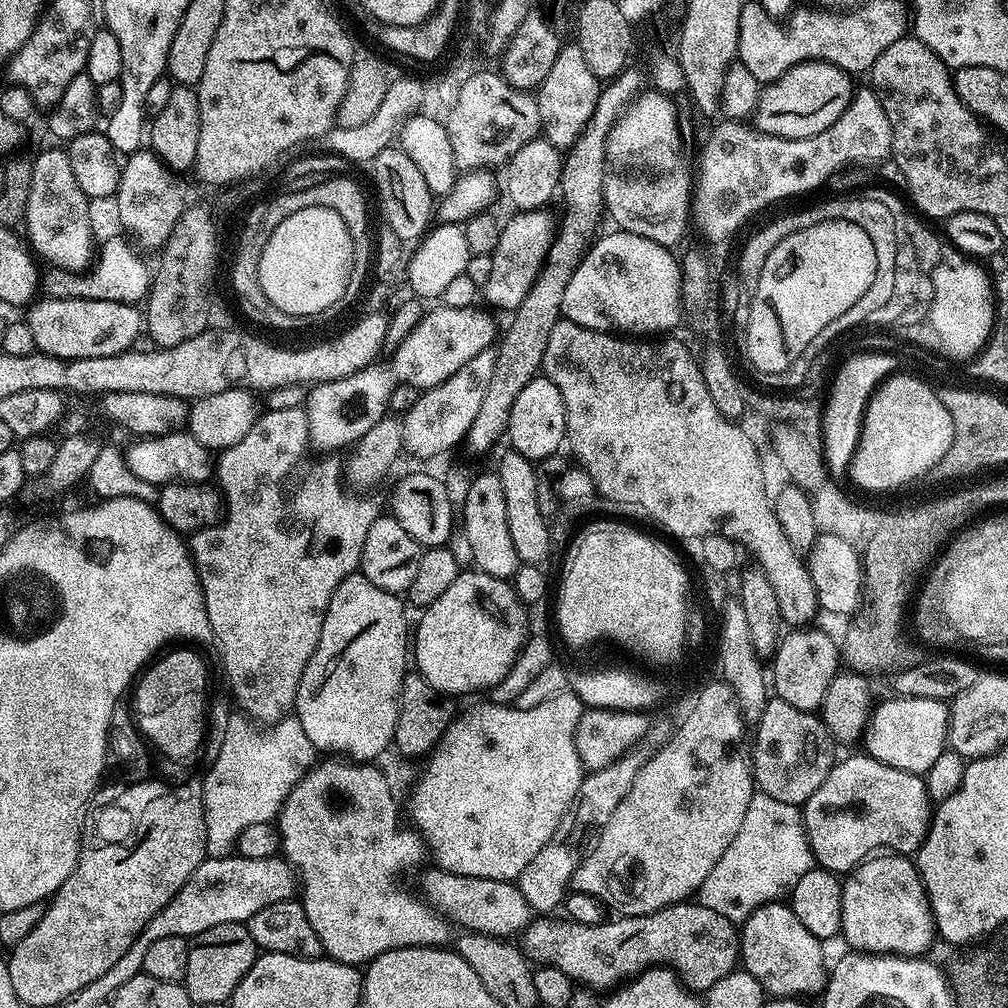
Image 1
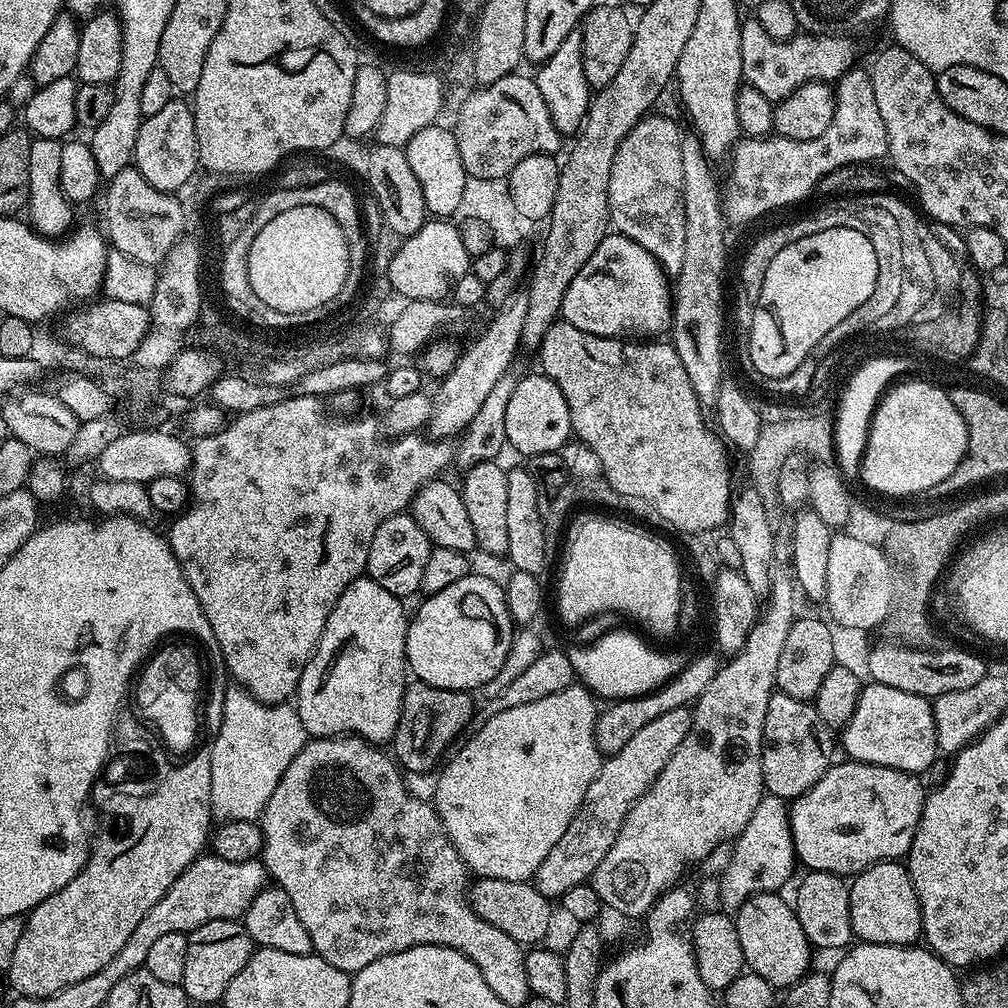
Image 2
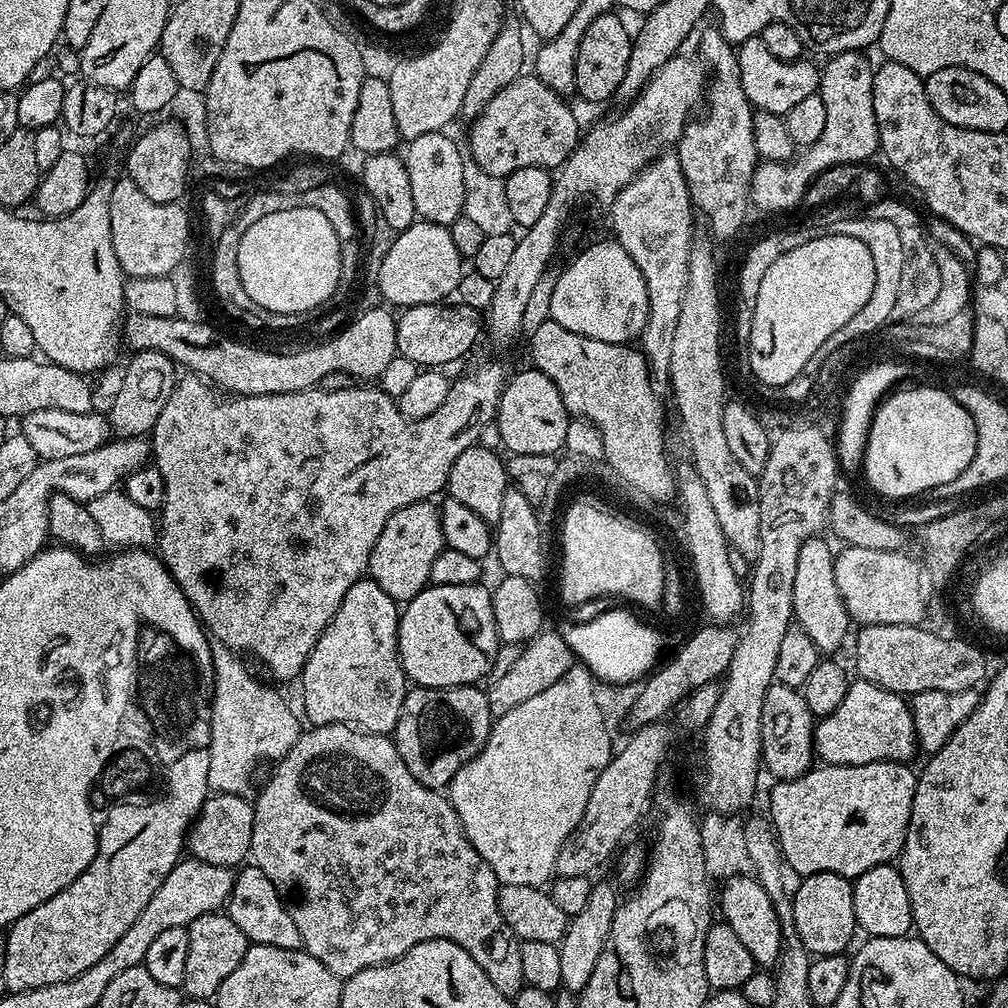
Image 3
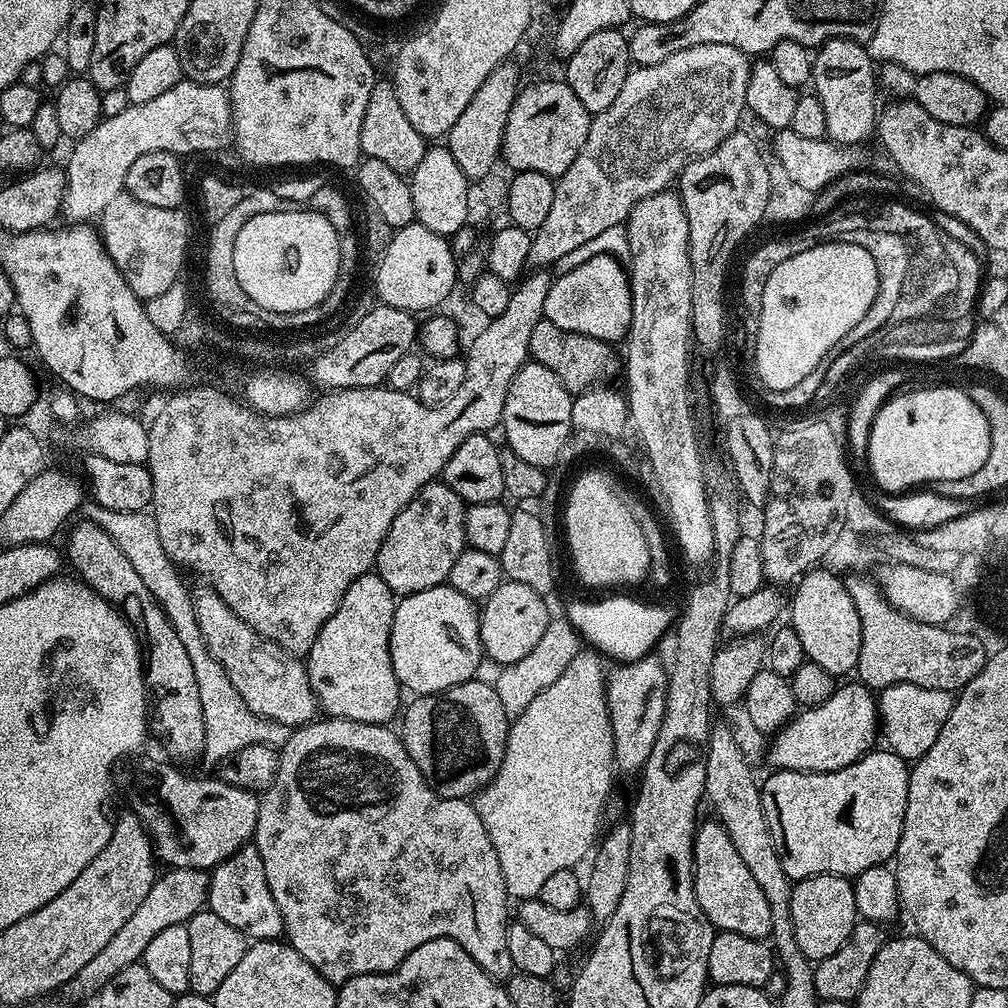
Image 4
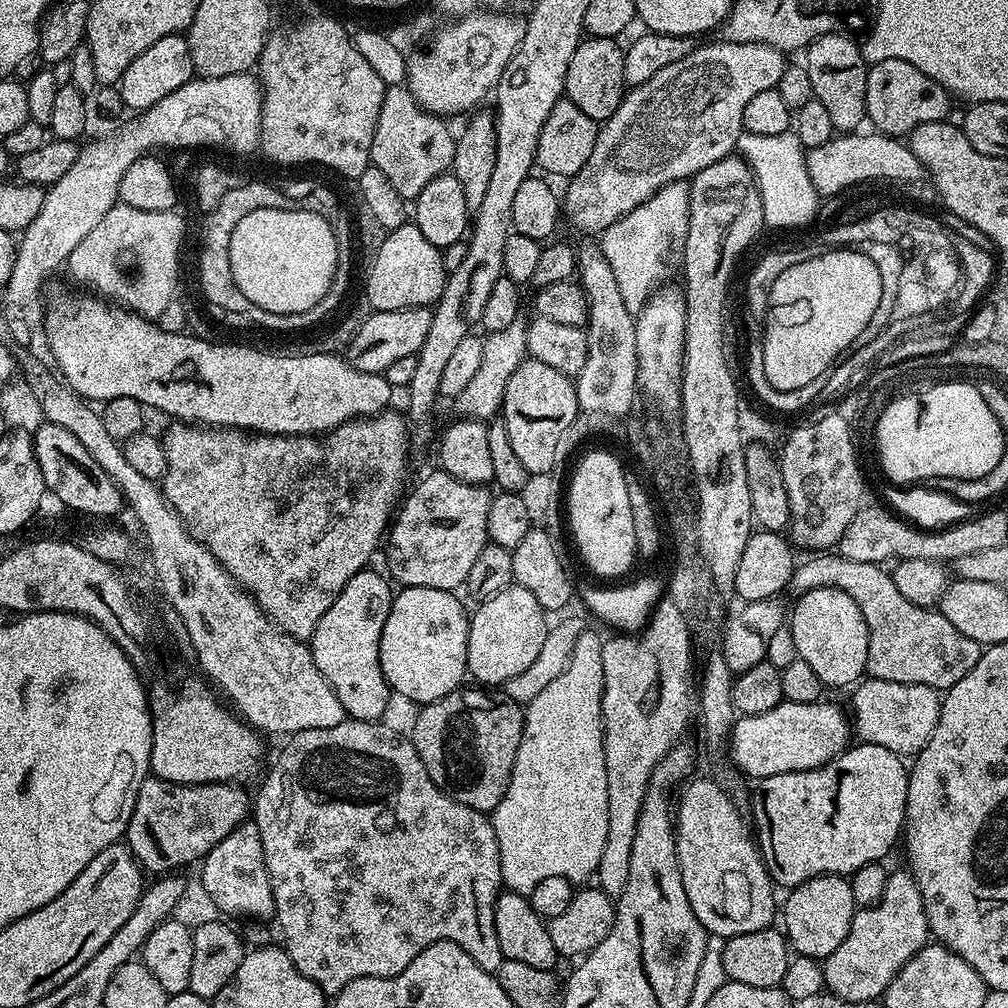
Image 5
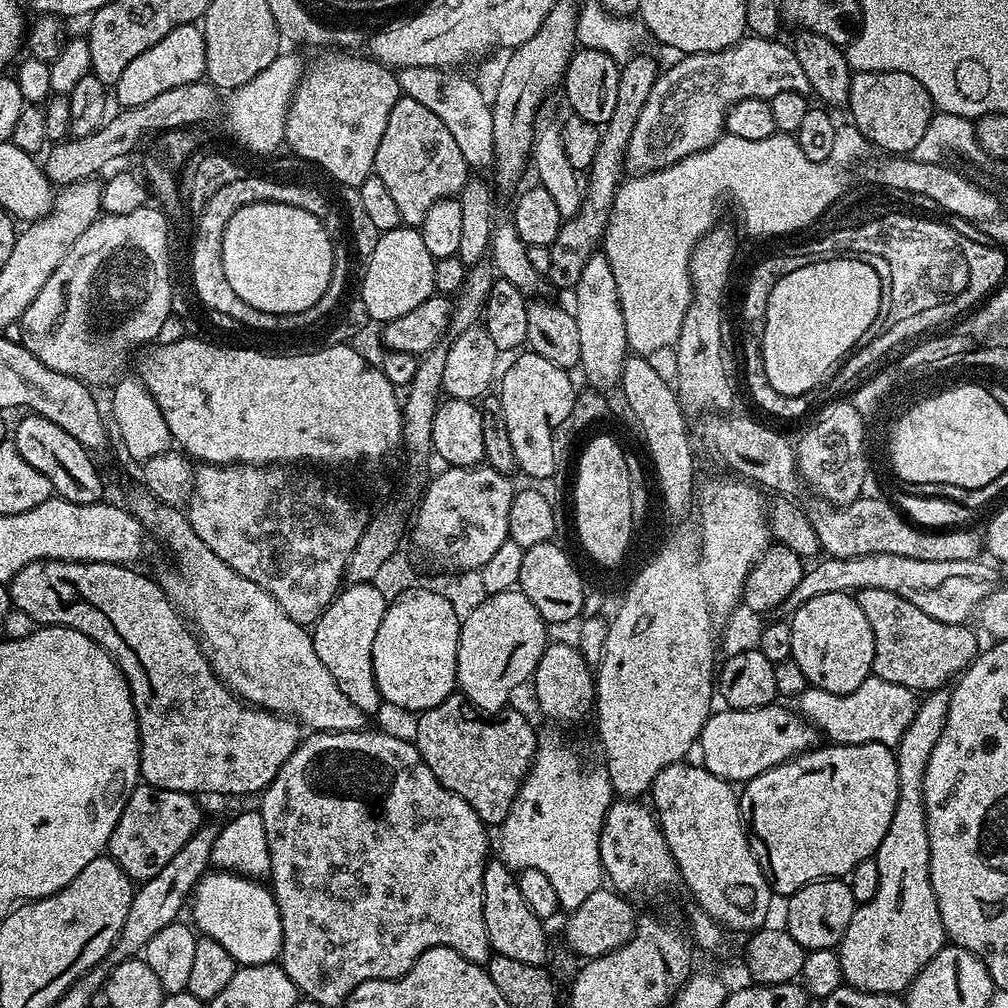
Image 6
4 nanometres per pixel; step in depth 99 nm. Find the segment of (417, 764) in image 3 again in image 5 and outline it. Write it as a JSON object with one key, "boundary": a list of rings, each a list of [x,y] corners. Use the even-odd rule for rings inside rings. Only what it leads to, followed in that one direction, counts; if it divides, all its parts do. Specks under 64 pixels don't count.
{"boundary":[[[480,686],[468,687],[455,688],[450,694],[423,705],[417,711],[420,713],[412,724],[410,739],[418,750],[418,758],[422,758],[422,766],[426,766],[426,774],[430,774],[432,781],[447,796],[474,810],[491,814],[498,806],[498,802],[502,802],[506,786],[510,786],[514,762],[518,758],[518,746],[522,742],[524,708],[512,701],[504,690],[485,690]]]}

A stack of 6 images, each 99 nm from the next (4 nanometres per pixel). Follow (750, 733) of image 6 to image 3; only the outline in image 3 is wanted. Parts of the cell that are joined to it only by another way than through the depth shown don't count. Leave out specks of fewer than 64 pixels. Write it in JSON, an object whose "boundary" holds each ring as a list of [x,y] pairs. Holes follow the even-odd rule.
{"boundary":[[[859,678],[853,679],[846,690],[846,698],[842,698],[842,706],[838,706],[834,714],[823,717],[815,725],[814,752],[819,759],[821,756],[824,764],[869,764],[879,760],[911,761],[911,756],[918,752],[918,745],[909,701],[901,693],[882,690]]]}

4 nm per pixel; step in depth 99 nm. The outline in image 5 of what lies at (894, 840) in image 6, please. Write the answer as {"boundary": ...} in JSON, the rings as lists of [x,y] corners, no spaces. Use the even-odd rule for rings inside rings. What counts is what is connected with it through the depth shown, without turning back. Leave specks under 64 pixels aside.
{"boundary":[[[889,871],[886,890],[882,898],[869,908],[860,908],[854,914],[854,922],[850,922],[850,934],[842,938],[842,943],[834,954],[830,954],[822,962],[824,965],[824,987],[832,996],[846,998],[846,1002],[866,1002],[867,1000],[879,1001],[884,991],[890,986],[892,979],[929,943],[930,933],[928,931],[928,919],[924,909],[924,899],[920,893],[920,887],[916,877],[911,871],[904,872]]]}

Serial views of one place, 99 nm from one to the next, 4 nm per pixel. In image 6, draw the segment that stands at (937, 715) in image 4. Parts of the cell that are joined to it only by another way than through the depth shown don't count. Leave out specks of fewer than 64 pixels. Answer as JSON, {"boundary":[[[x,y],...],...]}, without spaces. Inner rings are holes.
{"boundary":[[[866,677],[858,690],[839,696],[830,690],[809,687],[798,698],[799,715],[815,726],[821,737],[829,736],[832,744],[899,744],[902,734],[914,722],[917,693],[906,686],[894,686],[886,678]]]}

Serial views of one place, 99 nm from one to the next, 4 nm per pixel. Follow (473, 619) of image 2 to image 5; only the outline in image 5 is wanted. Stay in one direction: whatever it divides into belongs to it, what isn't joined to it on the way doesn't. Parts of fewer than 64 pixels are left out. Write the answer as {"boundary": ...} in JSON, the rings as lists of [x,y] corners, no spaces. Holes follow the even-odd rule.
{"boundary":[[[401,587],[393,595],[390,614],[386,618],[386,626],[382,626],[382,638],[380,639],[380,665],[382,674],[386,678],[389,689],[400,696],[405,696],[408,700],[413,700],[416,706],[423,706],[450,694],[455,688],[461,687],[465,683],[468,670],[468,622],[469,613],[464,613],[464,608],[460,605],[459,595],[456,592],[447,592],[446,590],[434,590],[433,588],[406,588]]]}

